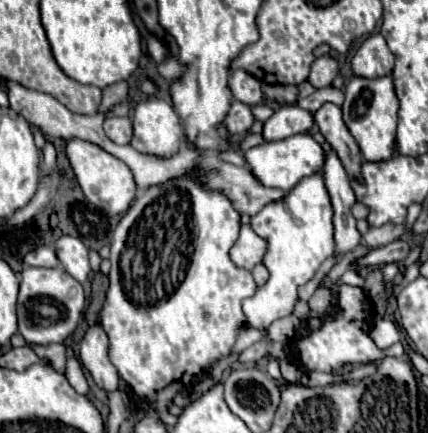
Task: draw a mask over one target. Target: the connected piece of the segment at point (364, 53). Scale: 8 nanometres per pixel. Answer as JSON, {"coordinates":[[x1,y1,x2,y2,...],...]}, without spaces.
{"coordinates":[[370,35,352,57,352,69,360,77,382,77,392,73,392,67,394,55,382,35]]}

